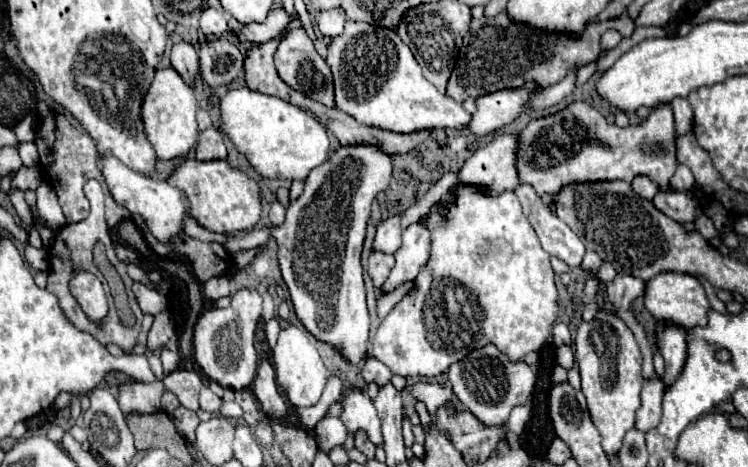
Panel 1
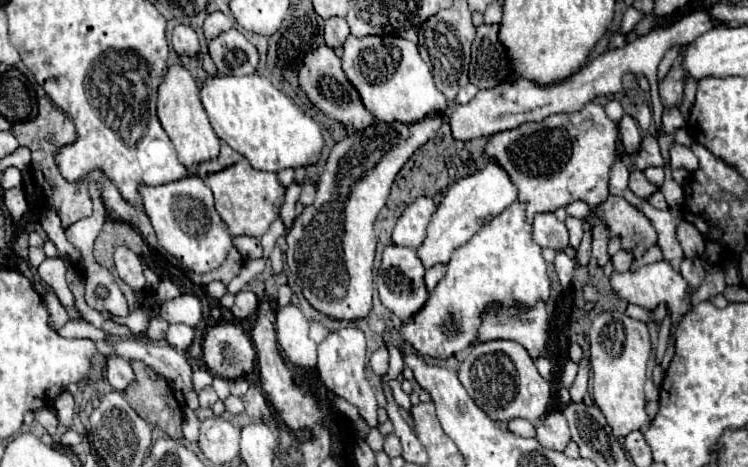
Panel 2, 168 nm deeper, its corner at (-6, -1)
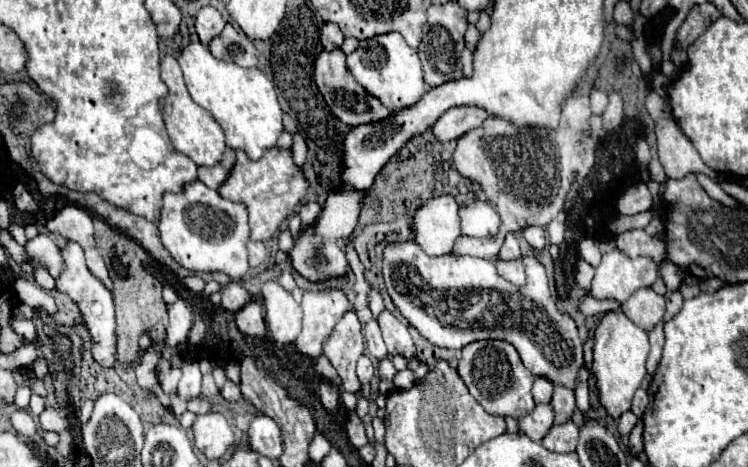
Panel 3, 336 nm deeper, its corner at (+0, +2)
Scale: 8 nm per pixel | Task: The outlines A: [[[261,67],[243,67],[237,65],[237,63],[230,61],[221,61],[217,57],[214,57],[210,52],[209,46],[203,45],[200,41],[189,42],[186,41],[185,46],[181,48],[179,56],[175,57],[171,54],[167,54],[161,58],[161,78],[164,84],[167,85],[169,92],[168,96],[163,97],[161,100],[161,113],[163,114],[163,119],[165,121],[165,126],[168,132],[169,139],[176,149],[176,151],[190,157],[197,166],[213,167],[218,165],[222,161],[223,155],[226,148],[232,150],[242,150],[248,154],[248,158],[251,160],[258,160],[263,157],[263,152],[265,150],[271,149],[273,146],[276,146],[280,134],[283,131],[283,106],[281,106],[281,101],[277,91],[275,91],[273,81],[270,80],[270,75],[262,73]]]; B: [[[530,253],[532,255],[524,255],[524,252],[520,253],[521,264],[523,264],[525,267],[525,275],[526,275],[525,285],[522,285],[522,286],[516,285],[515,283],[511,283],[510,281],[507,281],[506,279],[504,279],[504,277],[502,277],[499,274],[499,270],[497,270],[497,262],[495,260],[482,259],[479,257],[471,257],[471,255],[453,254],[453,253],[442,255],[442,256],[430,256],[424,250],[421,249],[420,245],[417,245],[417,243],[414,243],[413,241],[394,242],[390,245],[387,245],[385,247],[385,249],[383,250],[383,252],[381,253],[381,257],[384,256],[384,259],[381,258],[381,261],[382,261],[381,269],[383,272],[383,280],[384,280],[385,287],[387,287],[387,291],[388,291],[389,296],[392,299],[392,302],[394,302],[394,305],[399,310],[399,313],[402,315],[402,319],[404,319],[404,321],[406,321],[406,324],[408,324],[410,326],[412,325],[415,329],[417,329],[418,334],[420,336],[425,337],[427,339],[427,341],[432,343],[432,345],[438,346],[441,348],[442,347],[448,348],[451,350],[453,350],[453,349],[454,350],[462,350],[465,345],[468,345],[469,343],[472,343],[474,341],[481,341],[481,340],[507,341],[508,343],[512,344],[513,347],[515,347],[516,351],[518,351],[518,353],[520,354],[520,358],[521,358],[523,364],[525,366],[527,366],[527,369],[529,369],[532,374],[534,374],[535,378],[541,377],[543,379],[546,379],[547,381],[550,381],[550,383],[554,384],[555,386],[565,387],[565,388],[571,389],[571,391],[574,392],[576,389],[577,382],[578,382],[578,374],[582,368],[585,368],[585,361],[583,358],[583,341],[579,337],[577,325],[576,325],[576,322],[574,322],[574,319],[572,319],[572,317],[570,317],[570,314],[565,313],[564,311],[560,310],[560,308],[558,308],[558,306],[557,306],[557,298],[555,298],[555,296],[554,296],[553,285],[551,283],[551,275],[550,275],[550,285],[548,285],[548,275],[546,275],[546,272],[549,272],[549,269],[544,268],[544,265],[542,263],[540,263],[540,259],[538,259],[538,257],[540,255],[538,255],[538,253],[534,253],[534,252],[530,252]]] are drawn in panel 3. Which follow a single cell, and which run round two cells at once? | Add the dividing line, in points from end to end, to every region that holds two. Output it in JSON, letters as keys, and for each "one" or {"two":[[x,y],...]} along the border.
{"A":{"two":[[176,57],[187,91],[191,98],[205,108],[221,127],[227,147]]},"B":"one"}

